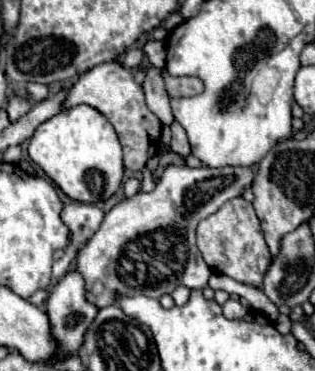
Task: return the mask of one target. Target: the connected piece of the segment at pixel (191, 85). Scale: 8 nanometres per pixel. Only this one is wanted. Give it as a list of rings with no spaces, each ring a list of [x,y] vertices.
[[[166,68],[162,70],[162,78],[166,84],[166,92],[170,98],[180,98],[180,96],[194,96],[200,94],[204,90],[204,84],[198,78],[192,76],[184,76],[184,78],[174,78],[166,72]]]

